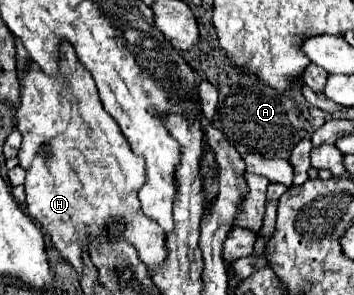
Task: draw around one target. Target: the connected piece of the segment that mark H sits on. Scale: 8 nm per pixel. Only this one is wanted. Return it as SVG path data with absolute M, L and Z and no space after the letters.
M62 40L56 76L44 74L34 62L28 62L24 66L22 98L16 110L16 128L22 134L22 148L18 152L18 160L20 166L26 170L24 190L26 190L28 214L44 228L44 232L50 234L56 250L74 266L78 274L82 274L80 246L88 244L86 234L90 232L92 236L98 236L110 224L118 224L118 228L126 226L120 232L120 236L138 250L140 260L150 270L162 266L162 262L166 260L164 232L162 228L158 228L158 224L154 224L154 220L150 220L142 212L136 198L138 188L144 184L144 162L140 156L136 156L130 150L118 124L102 108L96 84L90 72L86 72L86 68L78 64L74 48L68 40Z

